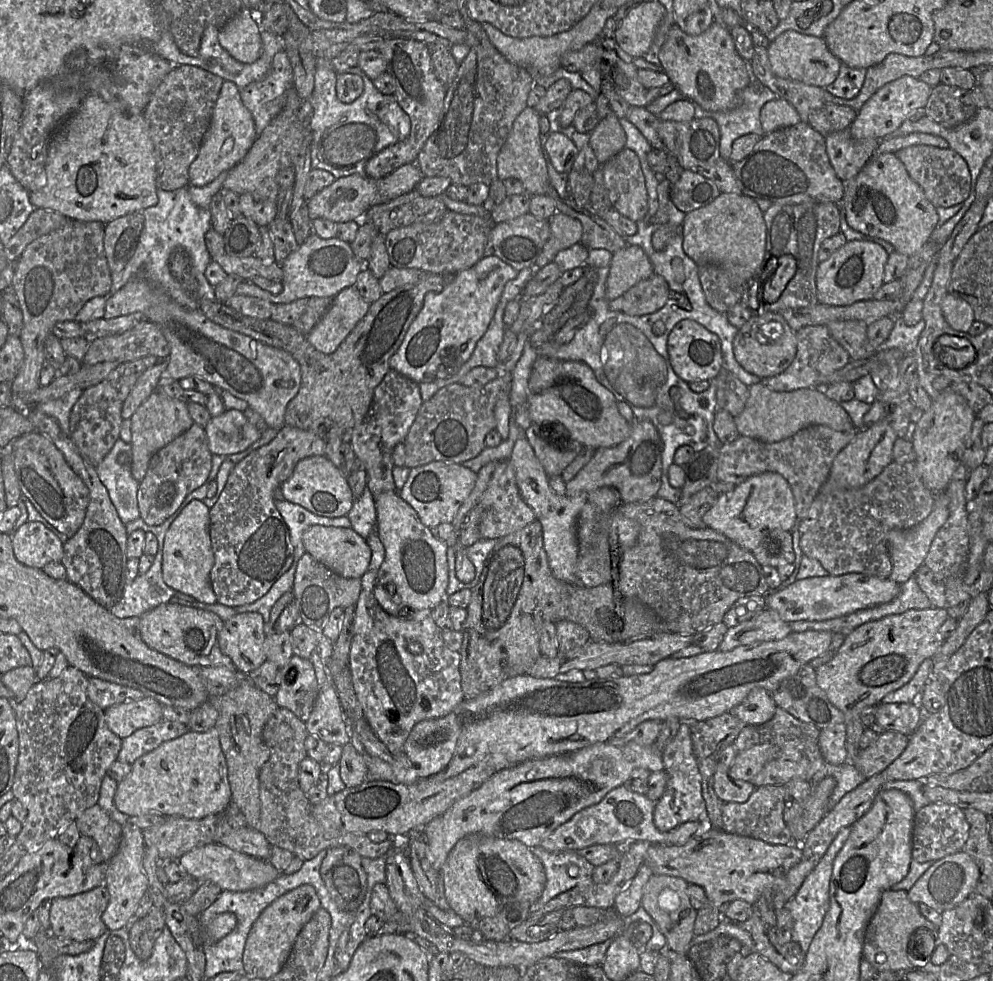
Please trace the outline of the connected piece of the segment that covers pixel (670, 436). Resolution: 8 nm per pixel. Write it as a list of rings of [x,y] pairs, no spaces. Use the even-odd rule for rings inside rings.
[[[626,118],[619,119],[619,122],[626,134],[625,148],[634,151],[640,160],[645,177],[648,204],[648,210],[644,218],[636,221],[637,232],[634,235],[627,236],[625,241],[627,244],[639,246],[645,252],[652,264],[654,273],[662,276],[667,281],[670,289],[669,298],[660,310],[652,314],[629,316],[622,312],[612,311],[608,307],[608,300],[605,296],[609,268],[598,268],[596,270],[594,292],[587,308],[590,313],[587,324],[576,332],[569,343],[559,345],[550,339],[541,344],[536,351],[538,357],[579,361],[587,364],[597,381],[614,395],[617,402],[625,402],[630,406],[635,419],[649,420],[657,428],[664,446],[661,486],[657,497],[678,504],[681,489],[672,487],[668,477],[668,469],[674,462],[676,450],[683,445],[689,445],[695,452],[699,452],[708,445],[719,445],[721,443],[713,429],[714,416],[718,409],[716,377],[709,381],[710,385],[707,390],[701,393],[692,391],[688,383],[679,378],[671,366],[667,349],[670,332],[677,323],[685,319],[701,324],[719,337],[724,368],[731,371],[748,387],[758,384],[761,378],[747,372],[737,362],[733,351],[733,340],[738,328],[730,324],[726,313],[714,310],[705,299],[698,276],[698,265],[685,253],[683,248],[683,220],[686,214],[680,211],[670,199],[666,205],[667,223],[656,223],[656,212],[659,208],[658,182],[660,177],[657,177],[651,170],[647,161],[648,154],[653,150],[652,146],[635,125]],[[670,227],[676,227],[676,234],[668,240],[668,244],[663,251],[656,251],[652,245],[654,232],[661,228]],[[675,258],[681,259],[684,266],[685,280],[682,283],[677,282],[674,278],[672,261]],[[682,293],[687,296],[691,306],[688,310],[681,308],[678,305],[678,299],[675,298],[675,294]],[[663,410],[670,411],[673,415],[672,422],[668,425],[662,425],[658,420],[658,415]],[[687,426],[694,428],[694,434],[686,434],[685,428]]]

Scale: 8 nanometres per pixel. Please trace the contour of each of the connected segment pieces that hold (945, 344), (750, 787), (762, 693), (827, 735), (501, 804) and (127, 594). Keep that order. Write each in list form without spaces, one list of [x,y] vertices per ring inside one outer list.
[[[947,334],[937,338],[933,351],[943,364],[952,369],[967,367],[976,357],[976,350],[969,340]]]
[[[721,761],[717,764],[714,774],[714,791],[724,802],[746,802],[756,787],[748,781],[735,779],[729,767]]]
[[[755,688],[742,703],[732,708],[730,713],[746,725],[759,725],[771,720],[776,708],[770,692],[764,688]]]
[[[837,723],[820,729],[819,747],[826,762],[841,765],[849,761],[847,750],[846,725]]]
[[[598,742],[581,749],[524,761],[496,772],[478,789],[456,801],[443,814],[420,830],[432,856],[434,868],[441,870],[456,843],[470,834],[519,840],[529,848],[540,846],[557,827],[574,814],[599,803],[612,789],[624,785],[634,769],[664,770],[662,752],[652,745],[629,742],[615,746]]]
[[[218,454],[212,455],[212,467],[211,467],[211,471],[210,471],[210,474],[209,474],[206,482],[203,485],[201,485],[199,488],[197,488],[194,491],[192,491],[191,493],[189,493],[185,497],[182,504],[178,507],[178,509],[170,517],[168,517],[162,524],[156,525],[156,526],[150,526],[150,525],[147,525],[143,521],[143,519],[141,519],[140,517],[132,522],[125,524],[128,534],[132,533],[133,531],[135,531],[137,529],[143,530],[145,533],[150,532],[150,533],[154,534],[158,540],[158,551],[157,551],[156,555],[154,556],[154,561],[153,561],[150,569],[144,574],[139,574],[133,581],[128,582],[125,585],[121,599],[114,606],[112,606],[109,609],[110,612],[114,616],[116,616],[118,618],[129,618],[129,617],[134,617],[134,616],[141,617],[147,611],[157,607],[160,604],[169,602],[172,597],[176,596],[176,593],[178,591],[169,587],[164,582],[163,577],[162,577],[163,546],[164,546],[165,535],[166,535],[169,527],[173,523],[173,521],[180,515],[182,510],[192,500],[201,500],[202,501],[207,498],[207,490],[209,488],[209,484],[211,483],[211,481],[213,481],[213,479],[216,478],[219,468],[224,460],[226,460],[226,455],[218,455]]]

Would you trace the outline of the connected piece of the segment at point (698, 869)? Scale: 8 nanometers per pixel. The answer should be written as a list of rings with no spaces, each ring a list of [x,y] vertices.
[[[705,827],[700,834],[696,834],[694,837],[690,838],[683,845],[651,845],[647,850],[644,863],[651,868],[653,874],[682,878],[689,884],[697,884],[704,889],[707,897],[707,903],[704,905],[704,907],[702,907],[700,910],[697,911],[697,916],[694,924],[694,936],[695,936],[695,935],[702,935],[708,933],[714,930],[720,924],[722,920],[722,913],[719,907],[723,903],[732,902],[734,900],[744,900],[755,906],[756,902],[758,901],[764,889],[767,887],[773,888],[775,885],[777,885],[783,878],[786,877],[789,870],[800,862],[801,858],[802,858],[801,844],[789,844],[789,845],[769,844],[759,839],[747,836],[740,836],[738,834],[726,833],[723,830],[715,829],[713,827]]]

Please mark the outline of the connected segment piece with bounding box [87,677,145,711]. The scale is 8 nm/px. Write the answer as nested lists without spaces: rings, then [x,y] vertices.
[[[94,677],[88,679],[87,696],[104,711],[113,705],[145,697],[139,690]]]

